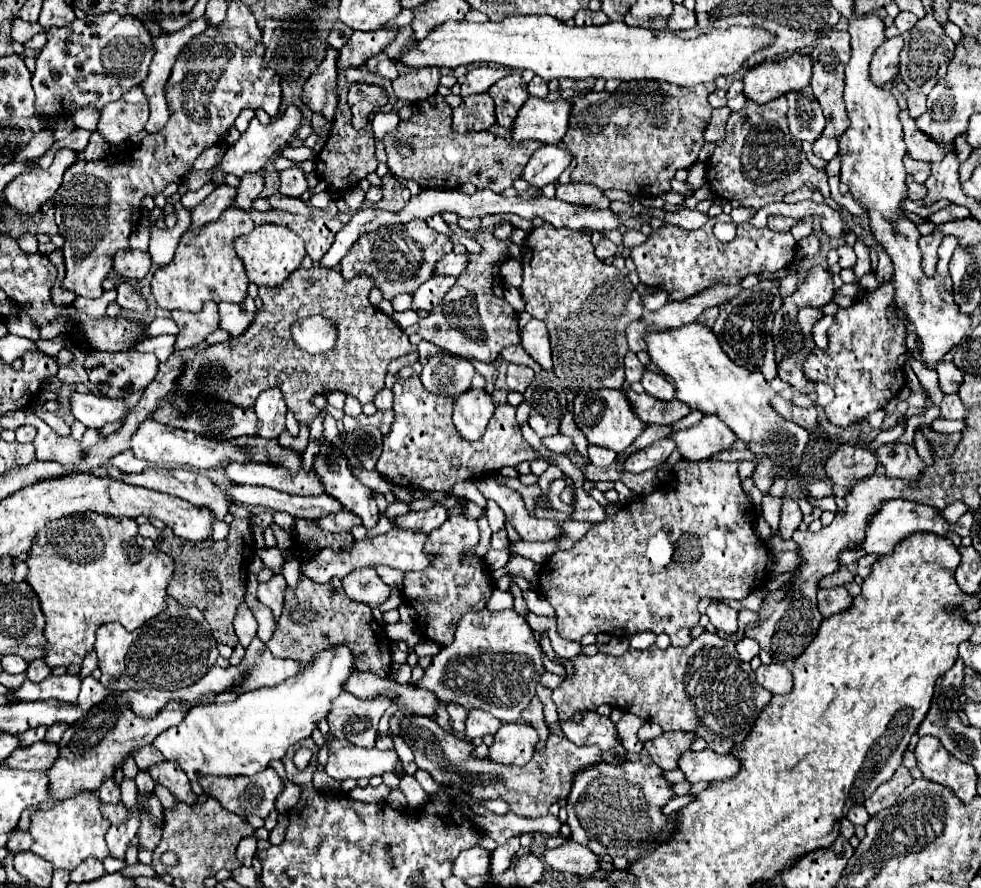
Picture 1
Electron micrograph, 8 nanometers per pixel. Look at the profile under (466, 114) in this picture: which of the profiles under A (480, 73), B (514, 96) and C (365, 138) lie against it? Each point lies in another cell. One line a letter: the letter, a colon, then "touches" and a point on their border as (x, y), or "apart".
A: touches (474, 94)
B: touches (494, 106)
C: apart

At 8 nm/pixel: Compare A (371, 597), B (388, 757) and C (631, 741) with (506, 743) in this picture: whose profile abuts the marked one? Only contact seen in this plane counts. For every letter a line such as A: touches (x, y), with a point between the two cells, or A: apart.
A: apart
B: apart
C: apart

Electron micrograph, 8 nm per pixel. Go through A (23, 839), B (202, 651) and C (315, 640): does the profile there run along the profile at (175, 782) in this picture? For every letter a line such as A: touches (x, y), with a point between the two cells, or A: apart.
A: apart
B: apart
C: apart

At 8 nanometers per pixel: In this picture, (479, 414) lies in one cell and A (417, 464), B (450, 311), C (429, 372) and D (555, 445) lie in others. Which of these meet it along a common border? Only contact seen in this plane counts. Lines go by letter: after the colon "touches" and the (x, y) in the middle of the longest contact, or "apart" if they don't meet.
A: touches (488, 421)
B: apart
C: touches (463, 393)
D: apart

